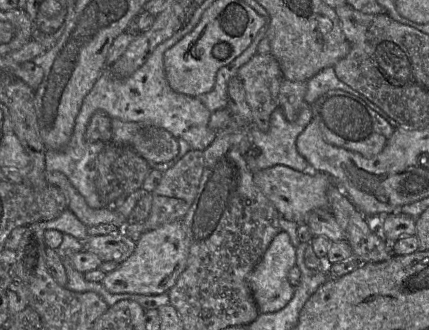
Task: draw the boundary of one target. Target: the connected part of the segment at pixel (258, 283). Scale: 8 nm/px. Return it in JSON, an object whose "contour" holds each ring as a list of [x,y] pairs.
{"contour":[[[280,231],[272,240],[261,261],[248,276],[248,284],[260,313],[272,313],[285,307],[292,299],[295,287],[287,278],[288,271],[296,265],[296,248],[286,231]]]}

